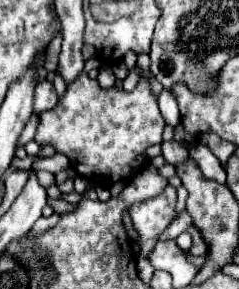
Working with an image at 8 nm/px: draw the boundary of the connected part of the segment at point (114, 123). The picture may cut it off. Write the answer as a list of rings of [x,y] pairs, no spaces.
[[[82,71],[66,85],[66,93],[54,111],[40,115],[34,141],[38,145],[52,145],[58,153],[64,153],[72,169],[92,183],[116,183],[120,179],[132,179],[138,173],[134,169],[136,159],[144,157],[150,145],[162,141],[162,129],[164,119],[146,79],[140,79],[138,87],[126,93],[116,87],[102,89],[96,79],[90,79]]]

